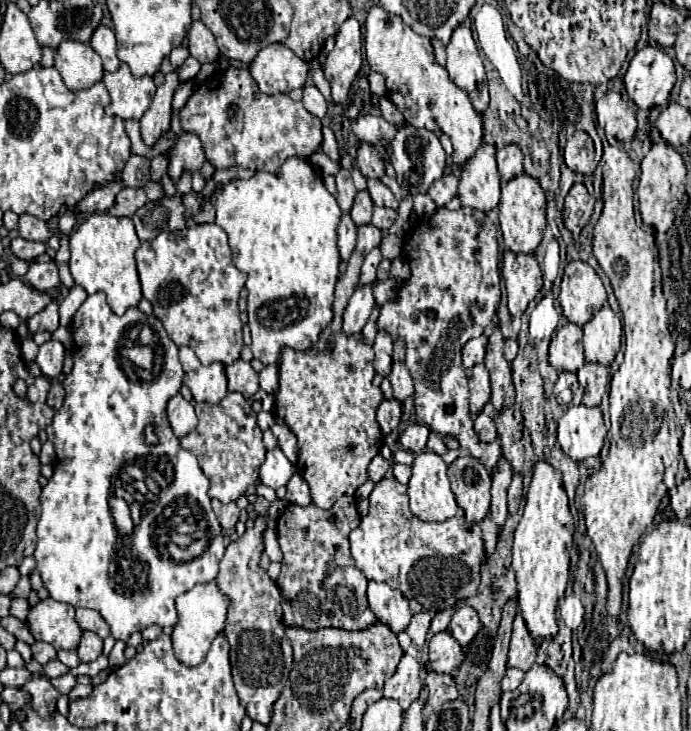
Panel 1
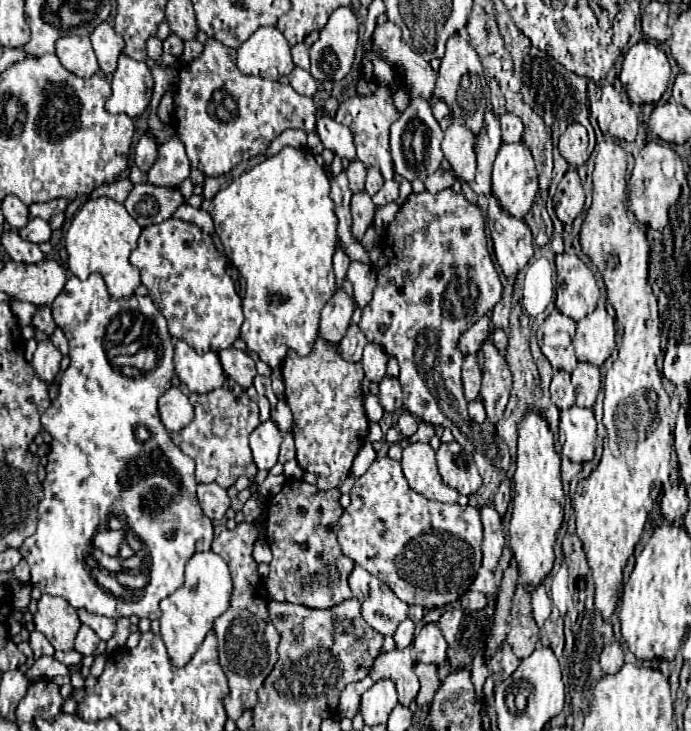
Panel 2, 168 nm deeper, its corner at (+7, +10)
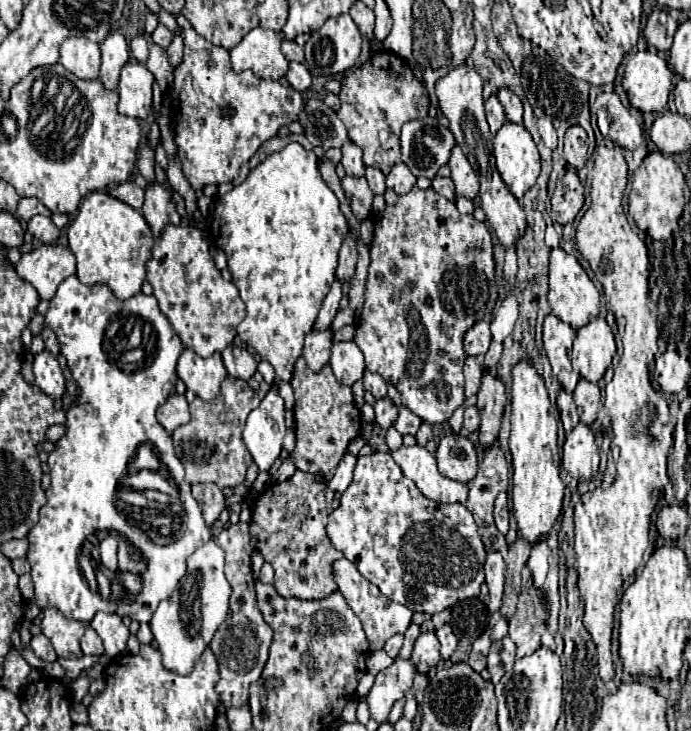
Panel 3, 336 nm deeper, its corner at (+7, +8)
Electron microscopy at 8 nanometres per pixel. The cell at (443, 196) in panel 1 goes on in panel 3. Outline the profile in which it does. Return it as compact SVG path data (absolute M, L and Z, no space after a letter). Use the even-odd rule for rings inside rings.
M435 178L433 180L433 190L437 190L449 202L455 202L455 186L453 186L451 178Z

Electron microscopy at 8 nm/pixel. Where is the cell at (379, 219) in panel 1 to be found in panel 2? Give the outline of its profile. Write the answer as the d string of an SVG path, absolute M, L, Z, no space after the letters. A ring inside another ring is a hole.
M389 180L383 184L383 188L373 196L373 204L375 206L385 206L389 202L395 202L399 196L399 186L395 180Z

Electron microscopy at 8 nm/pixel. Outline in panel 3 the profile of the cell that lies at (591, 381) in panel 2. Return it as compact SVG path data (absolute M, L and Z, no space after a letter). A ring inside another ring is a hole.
M581 378L575 392L573 392L573 400L577 404L581 422L591 426L595 422L595 418L597 418L597 410L599 410L599 402L601 402L599 386Z

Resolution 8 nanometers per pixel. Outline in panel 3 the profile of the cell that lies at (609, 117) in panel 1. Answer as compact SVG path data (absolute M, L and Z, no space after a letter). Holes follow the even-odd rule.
M601 92L595 100L597 125L603 136L611 138L625 150L635 150L643 142L639 122L621 104L615 92Z

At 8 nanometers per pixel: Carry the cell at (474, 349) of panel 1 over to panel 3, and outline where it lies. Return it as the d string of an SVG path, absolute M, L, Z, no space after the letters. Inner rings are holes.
M485 320L477 322L465 332L465 352L469 356L485 356L485 352L489 350L489 342L491 342L489 322Z

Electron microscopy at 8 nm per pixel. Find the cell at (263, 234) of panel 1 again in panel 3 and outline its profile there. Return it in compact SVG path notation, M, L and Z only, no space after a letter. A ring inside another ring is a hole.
M289 142L283 150L269 154L249 172L243 184L217 198L210 227L215 244L227 254L233 284L247 304L247 316L237 328L239 338L275 368L279 380L289 382L295 360L301 356L303 338L311 332L313 318L317 318L317 310L335 280L337 252L349 234L339 200L319 174L315 152L305 150L297 142Z

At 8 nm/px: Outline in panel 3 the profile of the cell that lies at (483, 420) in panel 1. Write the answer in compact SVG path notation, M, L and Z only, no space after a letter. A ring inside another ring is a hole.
M467 406L465 420L463 420L463 432L471 434L479 430L479 410L475 406Z

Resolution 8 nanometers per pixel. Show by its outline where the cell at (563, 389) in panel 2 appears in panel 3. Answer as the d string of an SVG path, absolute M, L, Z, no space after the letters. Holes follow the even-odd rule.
M561 390L557 396L557 406L559 406L559 414L561 414L561 422L563 422L565 432L571 432L579 424L579 416L577 416L573 396L567 394L565 390Z

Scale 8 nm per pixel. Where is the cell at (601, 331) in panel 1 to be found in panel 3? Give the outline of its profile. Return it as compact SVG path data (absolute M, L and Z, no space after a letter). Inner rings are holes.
M605 314L577 330L571 362L573 370L589 382L599 382L615 356L615 338L605 322Z

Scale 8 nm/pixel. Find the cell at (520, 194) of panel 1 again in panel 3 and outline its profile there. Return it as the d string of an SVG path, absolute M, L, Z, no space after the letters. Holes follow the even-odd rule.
M505 122L493 138L497 170L513 196L521 198L537 180L541 160L537 146L523 124Z

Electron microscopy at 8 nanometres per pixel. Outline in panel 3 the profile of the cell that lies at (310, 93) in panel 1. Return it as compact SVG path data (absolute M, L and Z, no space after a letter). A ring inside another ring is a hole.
M289 62L289 70L287 70L285 78L299 92L305 92L311 86L311 74L305 68L305 64L301 64L301 62Z

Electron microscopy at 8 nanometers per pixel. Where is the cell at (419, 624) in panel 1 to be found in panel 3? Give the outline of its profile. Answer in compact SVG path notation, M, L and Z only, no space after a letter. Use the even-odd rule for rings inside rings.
M395 634L395 636L391 636L391 638L385 642L383 650L385 650L391 658L397 658L397 654L399 654L399 650L401 650L401 642L403 642L403 636L401 636L401 634Z

